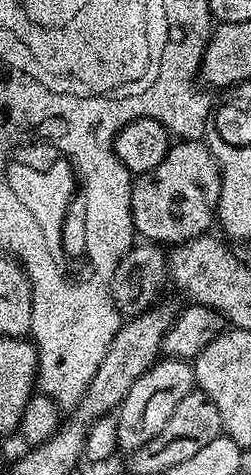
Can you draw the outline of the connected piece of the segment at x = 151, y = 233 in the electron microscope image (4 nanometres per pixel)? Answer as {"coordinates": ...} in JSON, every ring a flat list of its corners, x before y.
{"coordinates":[[175,141,168,156,164,156,152,172,144,172,133,179,130,211,135,231,155,244,181,244,203,237,209,231,206,229,215,225,221,183,218,160,205,141]]}

